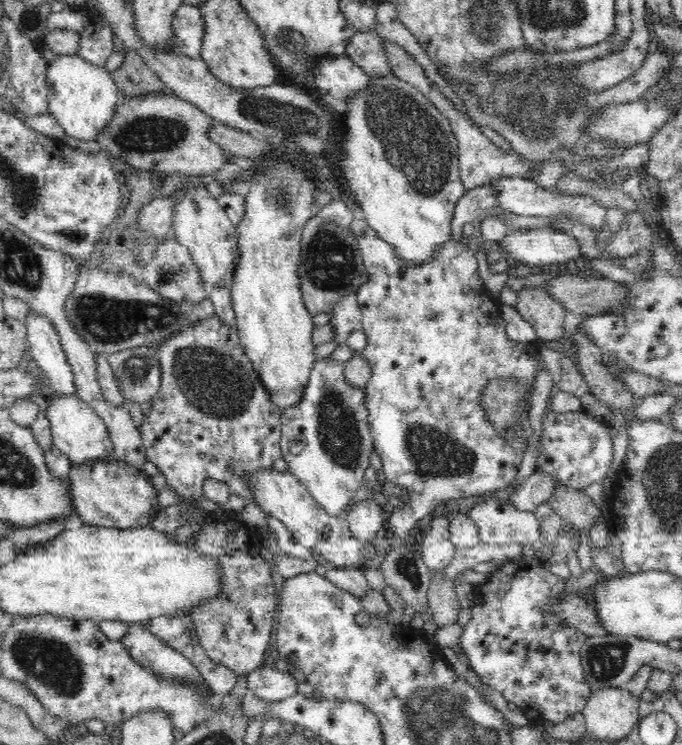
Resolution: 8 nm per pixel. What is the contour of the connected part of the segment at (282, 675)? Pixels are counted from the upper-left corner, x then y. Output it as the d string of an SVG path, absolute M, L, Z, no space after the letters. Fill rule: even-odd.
M261 666L247 674L248 690L252 695L270 703L299 694L298 684L288 671Z

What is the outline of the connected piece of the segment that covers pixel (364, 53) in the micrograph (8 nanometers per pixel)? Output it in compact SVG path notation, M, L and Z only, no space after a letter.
M355 32L348 40L344 54L353 60L367 75L394 76L388 69L382 39L378 35Z

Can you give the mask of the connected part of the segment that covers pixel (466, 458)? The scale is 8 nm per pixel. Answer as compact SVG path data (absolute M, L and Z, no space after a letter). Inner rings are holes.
M365 228L361 236L357 236L356 242L358 249L360 249L360 257L362 263L366 267L368 273L368 280L358 289L357 301L359 302L360 310L362 311L361 328L367 336L367 345L360 352L370 363L372 367L372 374L369 383L365 386L365 399L366 406L369 409L369 423L370 431L373 436L374 452L380 457L382 462L382 471L385 474L385 480L388 483L398 484L403 486L408 492L409 502L404 504L406 514L400 516L387 517L387 524L383 531L386 536L389 535L396 541L404 541L407 539L411 530L418 523L423 523L429 517L438 512L440 502L442 500L453 500L456 498L464 498L464 496L476 496L486 494L486 492L494 492L500 490L513 482L520 470L520 463L522 462L523 452L526 449L526 440L521 436L521 432L517 432L517 428L513 426L506 426L504 432L499 432L497 428L487 419L487 412L483 404L481 404L481 396L485 388L490 384L490 381L513 381L516 380L518 387L524 389L524 404L518 410L518 421L520 421L520 429L523 427L521 424L527 419L530 409L530 399L532 391L534 390L534 381L538 371L548 369L542 363L540 354L541 341L536 340L533 342L518 342L512 343L506 335L506 326L502 319L500 304L495 301L488 290L485 289L480 274L478 273L478 261L476 261L476 254L468 249L467 245L462 241L446 241L444 244L438 244L434 256L428 262L422 264L410 264L402 260L394 250L391 244L382 240L372 228ZM400 268L405 269L403 274L399 274Z

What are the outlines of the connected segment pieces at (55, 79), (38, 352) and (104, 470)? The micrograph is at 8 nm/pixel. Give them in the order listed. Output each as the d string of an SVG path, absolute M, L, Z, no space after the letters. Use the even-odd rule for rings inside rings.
M58 54L46 68L49 114L62 126L65 135L78 140L95 140L116 114L120 96L111 73L78 54Z
M31 309L22 322L26 327L29 355L50 379L53 392L76 394L74 374L56 327L46 316Z
M100 459L94 460L94 468L89 464L73 464L69 470L68 492L74 505L76 524L94 525L95 527L121 528L146 527L153 519L156 507L154 486L144 471L127 465L124 461L104 464ZM110 476L110 482L104 484L100 480Z

